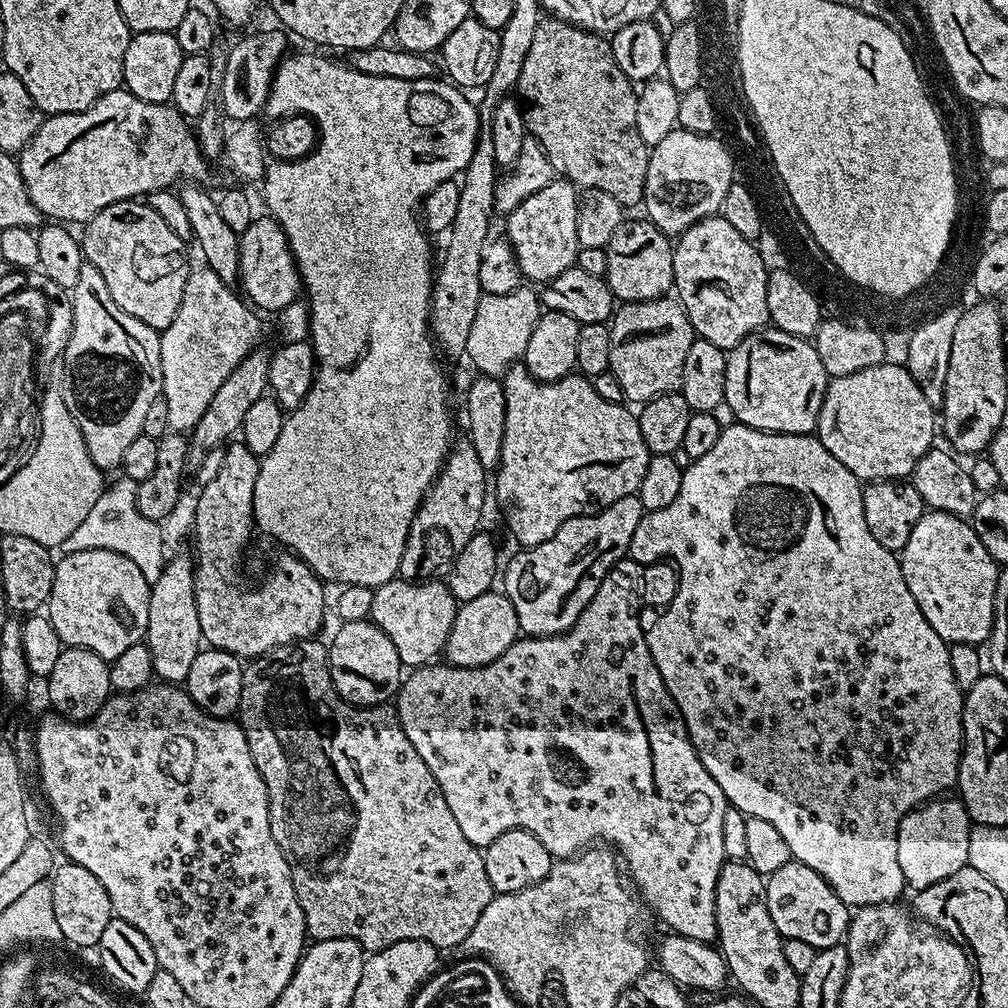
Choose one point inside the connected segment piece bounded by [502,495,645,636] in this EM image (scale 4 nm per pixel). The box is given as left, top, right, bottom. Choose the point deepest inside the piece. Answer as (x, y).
(550, 584)

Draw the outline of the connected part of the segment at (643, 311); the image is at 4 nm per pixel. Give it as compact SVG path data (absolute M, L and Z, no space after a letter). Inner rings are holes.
M661 298L630 304L621 303L615 309L610 321L612 333L610 334L610 370L614 378L618 378L618 385L624 391L624 400L633 400L636 406L643 406L655 396L667 392L675 392L682 382L682 365L686 362L686 354L694 339L692 323L684 313L680 301L675 298Z

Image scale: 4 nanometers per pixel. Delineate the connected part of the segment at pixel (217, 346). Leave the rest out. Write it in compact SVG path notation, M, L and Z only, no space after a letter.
M206 266L193 267L186 278L186 290L182 290L182 302L178 306L178 314L174 314L174 322L160 332L160 353L162 354L162 398L166 402L169 417L185 416L189 425L195 426L200 421L206 406L210 406L210 398L230 378L230 374L250 354L252 349L261 343L261 317L239 295L235 296L233 285L222 282L214 270Z

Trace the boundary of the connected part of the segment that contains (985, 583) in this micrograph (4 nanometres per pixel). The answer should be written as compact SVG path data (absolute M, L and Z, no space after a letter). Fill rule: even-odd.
M925 511L924 516L918 518L918 526L914 526L914 531L910 533L910 538L906 542L904 549L899 552L898 559L902 570L902 578L906 578L906 586L910 586L910 594L914 594L914 602L918 602L918 610L922 610L922 614L926 614L926 622L930 622L930 626L934 626L934 630L938 630L938 634L944 640L947 640L949 645L974 644L980 646L987 641L989 634L992 632L992 623L994 622L996 587L998 586L1001 569L998 567L995 558L986 550L986 546L982 546L980 535L973 530L971 523L967 519L952 516L949 512Z

